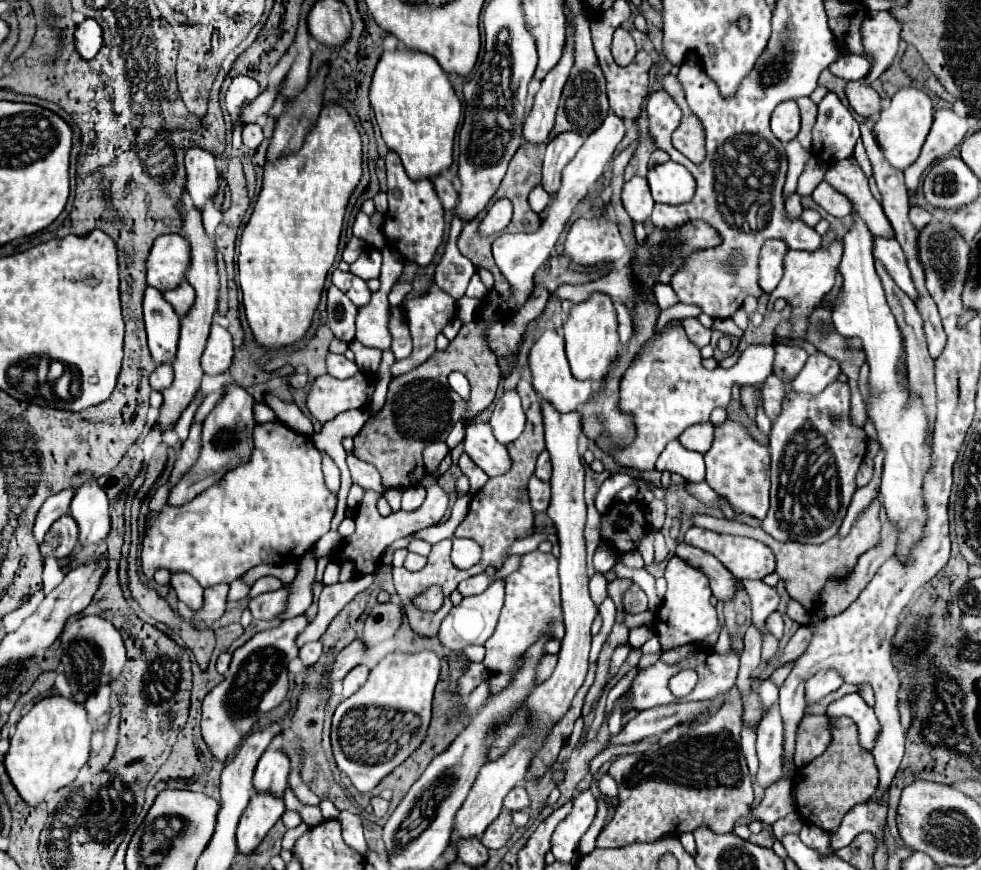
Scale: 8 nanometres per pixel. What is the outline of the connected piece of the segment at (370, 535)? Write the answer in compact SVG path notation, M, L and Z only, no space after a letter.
M428 475L420 481L420 485L426 489L426 501L422 503L422 507L416 509L416 511L410 511L410 513L398 511L398 513L392 513L390 517L382 517L378 513L378 509L376 509L376 503L378 503L380 495L376 491L364 491L364 497L362 497L362 501L358 505L358 515L354 517L356 519L356 531L342 541L342 547L336 551L334 561L338 565L350 561L350 563L354 563L354 571L356 571L358 577L368 575L368 573L372 573L380 565L380 557L382 557L384 549L392 541L396 541L400 537L406 537L410 533L416 533L416 531L420 531L424 527L436 525L442 519L442 515L446 513L448 493L444 489L440 489L440 485L434 479L430 479Z

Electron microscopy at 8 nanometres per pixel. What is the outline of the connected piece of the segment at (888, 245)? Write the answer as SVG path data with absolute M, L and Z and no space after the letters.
M876 237L874 239L874 257L880 259L890 277L896 281L896 285L900 285L900 289L912 299L916 301L918 299L918 291L916 291L916 285L912 281L912 275L910 275L910 269L908 269L908 261L906 261L906 255L902 251L902 247L898 245L896 239L882 239L882 237Z

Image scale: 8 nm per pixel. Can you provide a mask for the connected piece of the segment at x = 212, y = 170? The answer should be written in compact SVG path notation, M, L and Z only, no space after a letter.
M190 147L186 151L186 191L192 205L204 209L206 199L218 191L218 169L214 165L214 155L202 147Z

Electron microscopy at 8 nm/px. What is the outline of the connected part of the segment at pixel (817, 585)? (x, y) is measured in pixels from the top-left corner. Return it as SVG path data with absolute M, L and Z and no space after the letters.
M874 499L866 507L866 511L858 517L858 521L852 525L852 529L850 529L850 533L846 537L834 537L834 539L830 539L830 541L826 541L822 545L804 545L804 543L796 543L796 541L776 541L770 535L766 535L760 527L748 527L748 525L730 523L730 521L716 519L716 517L706 517L706 515L696 515L694 525L700 525L704 529L718 531L718 533L748 535L748 537L754 537L754 539L766 543L776 555L776 573L784 581L788 595L792 599L796 599L806 611L812 613L812 611L816 611L820 607L820 595L822 595L822 589L824 589L826 581L830 577L836 577L836 579L848 577L852 573L858 557L880 543L880 519L878 519L880 509L882 509L882 501Z

